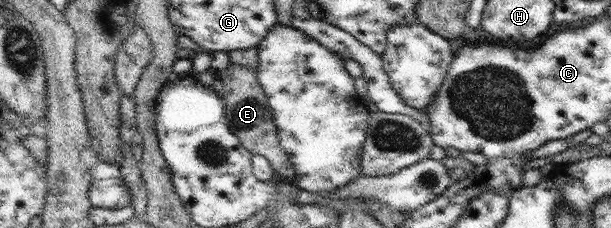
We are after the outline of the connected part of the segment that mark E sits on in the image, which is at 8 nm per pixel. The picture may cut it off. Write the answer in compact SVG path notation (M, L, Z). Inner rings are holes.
M230 63L226 70L215 72L214 84L211 88L223 98L226 106L225 122L232 134L239 138L242 146L252 155L260 154L267 158L276 175L286 179L297 179L298 175L290 157L280 146L275 119L266 102L266 93L264 94L258 83L256 69Z

